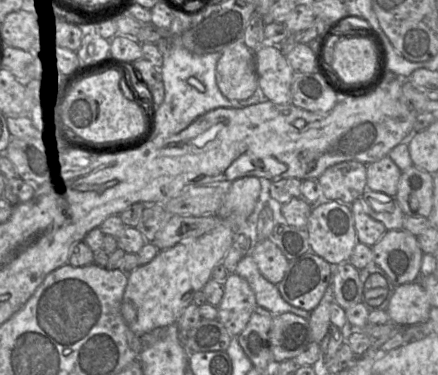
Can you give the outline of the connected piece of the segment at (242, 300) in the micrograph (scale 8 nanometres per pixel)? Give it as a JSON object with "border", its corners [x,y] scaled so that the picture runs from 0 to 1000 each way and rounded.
{"border":[[[532,728],[511,752],[511,787],[495,819],[495,853],[530,899],[541,899],[562,872],[587,805],[566,752]]]}

